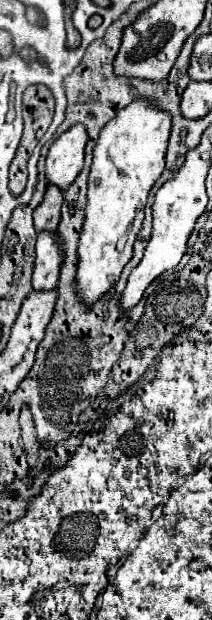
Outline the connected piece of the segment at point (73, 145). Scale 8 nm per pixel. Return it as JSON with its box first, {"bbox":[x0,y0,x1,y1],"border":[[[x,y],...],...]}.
{"bbox":[46,125,88,191],"border":[[[82,125],[70,127],[50,147],[46,157],[46,179],[66,191],[84,167],[84,147],[88,135]]]}

